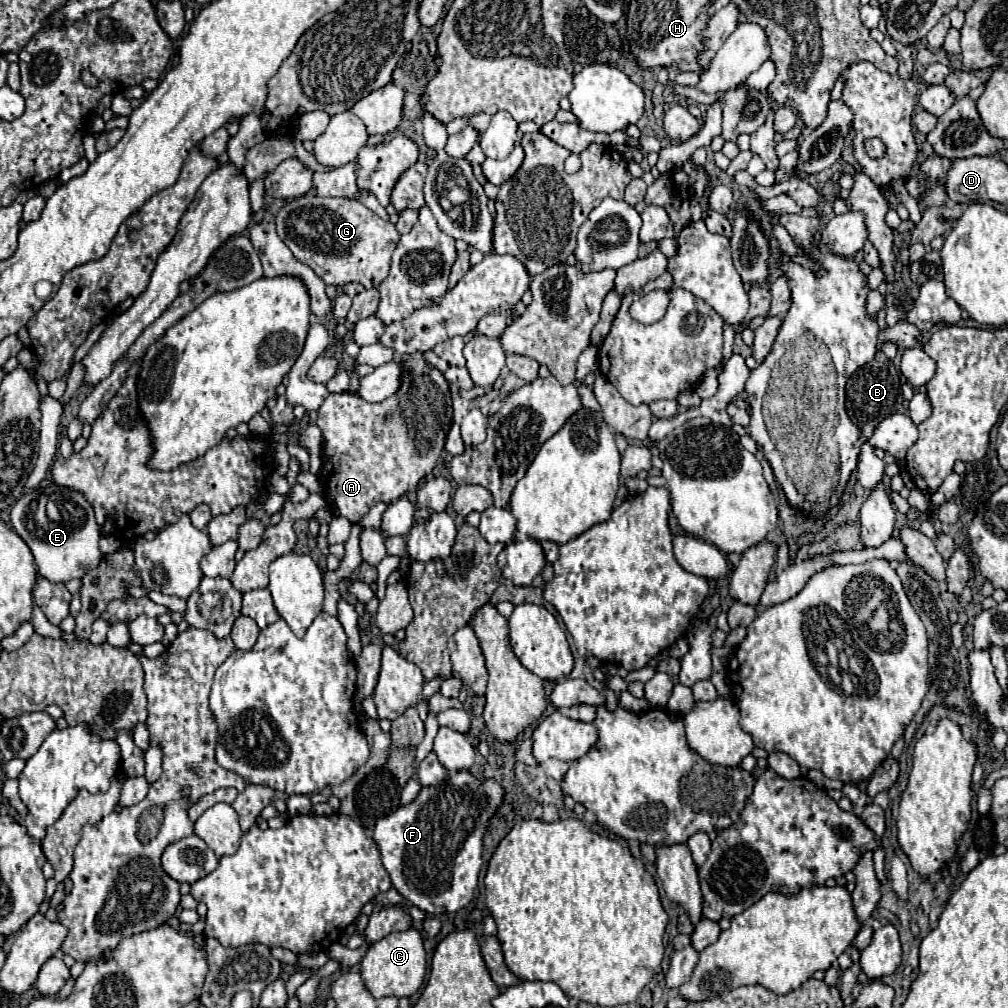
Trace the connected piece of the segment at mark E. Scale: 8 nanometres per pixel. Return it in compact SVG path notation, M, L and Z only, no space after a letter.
M49 484L25 492L11 508L11 526L31 548L39 574L53 584L83 578L85 572L97 568L103 554L99 550L101 528L95 522L93 508L71 488Z

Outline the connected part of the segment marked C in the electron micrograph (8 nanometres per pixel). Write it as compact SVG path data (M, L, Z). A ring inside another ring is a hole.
M417 930L393 932L387 938L379 940L377 944L371 944L369 952L361 962L361 978L373 998L385 998L385 996L409 998L421 988L425 980L425 964L427 962L421 934Z

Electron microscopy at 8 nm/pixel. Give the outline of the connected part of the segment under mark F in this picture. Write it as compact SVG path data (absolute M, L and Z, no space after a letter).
M461 770L449 776L439 786L421 788L419 796L405 806L399 806L393 814L377 820L373 840L379 846L383 866L393 882L393 888L413 906L427 914L457 912L467 906L477 886L479 870L483 866L483 836L491 818L497 814L505 798L505 788L495 778L479 778L469 770Z

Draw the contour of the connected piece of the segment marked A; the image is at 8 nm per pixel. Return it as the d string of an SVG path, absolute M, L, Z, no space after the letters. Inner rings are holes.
M417 352L417 356L403 356L403 364L407 366L407 370L413 372L405 372L405 380L397 396L391 396L389 400L379 404L369 404L361 400L361 396L351 392L329 394L319 408L317 426L321 428L325 438L323 468L319 472L321 486L333 514L345 516L349 522L357 522L359 518L363 518L377 502L389 504L407 494L407 490L417 486L419 480L425 478L425 474L429 474L441 460L445 434L453 414L449 384L439 370L423 362L421 352ZM387 414L391 416L391 420L385 420Z

